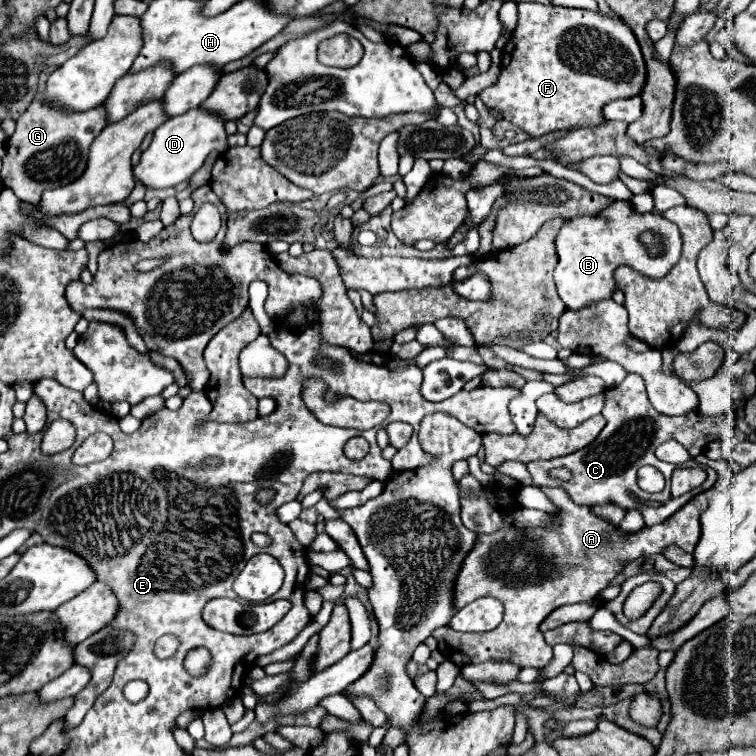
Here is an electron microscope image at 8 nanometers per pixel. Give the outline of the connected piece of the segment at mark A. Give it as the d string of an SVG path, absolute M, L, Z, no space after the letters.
M716 487L708 489L706 493L696 495L688 505L680 509L680 513L672 515L668 521L654 525L654 527L644 527L642 531L634 535L622 535L618 527L612 527L604 519L596 517L590 513L590 509L572 505L570 497L566 495L564 489L542 489L560 509L564 509L562 517L558 517L558 523L552 529L500 529L492 535L480 535L476 541L476 547L468 553L464 559L464 565L460 569L460 577L456 579L456 589L454 589L454 605L462 609L470 601L490 595L498 597L504 603L504 619L502 623L484 633L460 633L450 627L440 627L432 633L432 637L438 641L438 649L446 659L452 659L456 665L466 665L466 663L480 663L486 659L508 659L518 663L520 667L546 667L552 661L552 647L546 645L542 633L540 633L540 623L552 613L552 609L566 605L566 603L582 603L582 601L592 601L608 583L616 577L616 573L622 569L626 561L638 559L638 557L648 557L654 553L662 553L662 549L670 543L678 545L682 551L692 553L698 539L700 539L700 515L708 507L710 497L714 495Z

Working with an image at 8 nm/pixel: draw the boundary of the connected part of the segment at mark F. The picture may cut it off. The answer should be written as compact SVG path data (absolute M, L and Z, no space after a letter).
M532 1L518 3L518 27L512 39L502 49L502 71L494 85L480 91L486 107L500 109L504 119L524 129L528 135L538 137L556 129L594 127L604 121L602 107L620 97L634 97L640 93L646 79L646 65L640 45L618 17L608 17L598 11L542 5Z

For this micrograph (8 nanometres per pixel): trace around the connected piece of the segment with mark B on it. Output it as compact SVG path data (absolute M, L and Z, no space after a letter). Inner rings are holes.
M616 199L616 201L612 201L612 205L608 205L608 209L604 209L604 213L600 213L600 217L574 217L574 219L570 219L560 229L560 233L556 237L556 249L558 249L558 259L560 259L558 267L554 271L554 281L556 281L556 287L558 287L558 295L562 297L566 307L580 309L588 303L608 299L612 295L612 291L616 289L612 273L618 265L632 265L636 271L646 273L648 277L654 277L654 279L664 277L680 259L682 239L680 239L678 227L672 225L662 215L658 215L658 213L638 213L630 201ZM644 231L654 231L662 239L660 241L660 245L662 245L660 255L650 255L650 249L640 241L640 235Z

